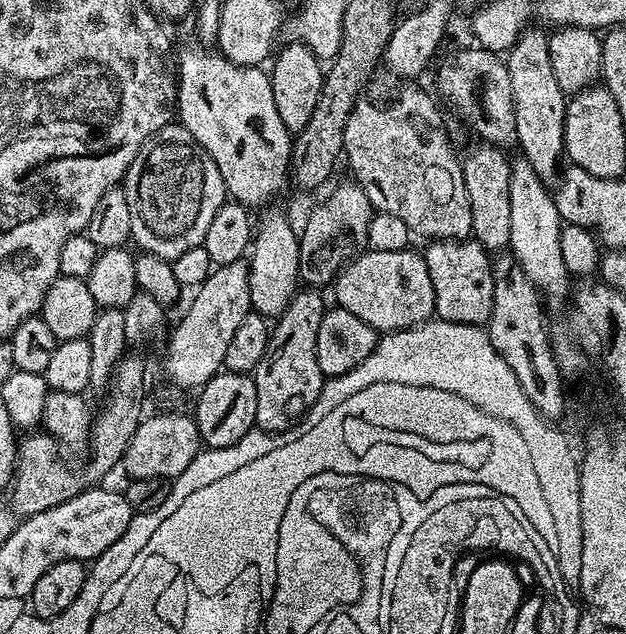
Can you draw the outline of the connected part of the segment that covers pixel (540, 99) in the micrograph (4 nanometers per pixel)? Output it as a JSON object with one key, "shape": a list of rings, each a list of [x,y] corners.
{"shape":[[[528,27],[516,39],[516,43],[505,54],[508,67],[508,80],[512,83],[512,108],[516,111],[517,146],[521,154],[532,163],[533,170],[542,181],[554,183],[559,180],[560,170],[564,165],[566,144],[564,143],[564,119],[566,118],[567,94],[562,92],[556,74],[552,72],[552,55],[550,54],[550,38],[547,30]]]}

